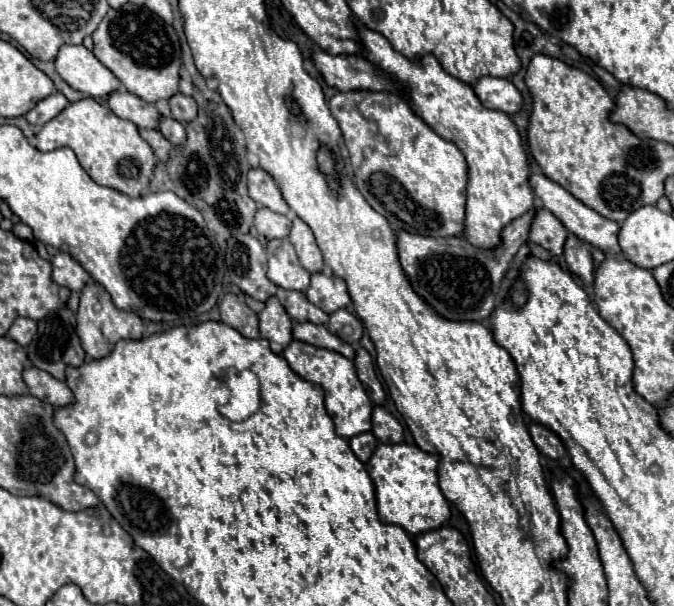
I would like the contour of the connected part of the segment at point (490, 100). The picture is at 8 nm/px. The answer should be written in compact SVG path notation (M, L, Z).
M482 77L474 87L474 93L484 107L504 111L514 117L522 109L522 93L508 81L498 77Z

